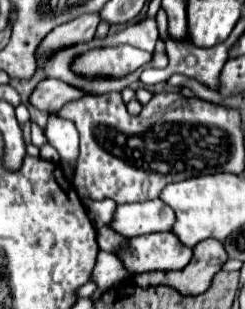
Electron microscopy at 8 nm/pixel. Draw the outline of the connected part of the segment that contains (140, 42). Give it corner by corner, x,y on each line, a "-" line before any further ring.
145,17
139,23
131,23
127,25
123,31
103,37
103,39
95,39
95,43
99,43
99,47
115,47
121,43
129,43
137,49
155,49
155,43
159,39
159,29
157,29
157,21
155,17

